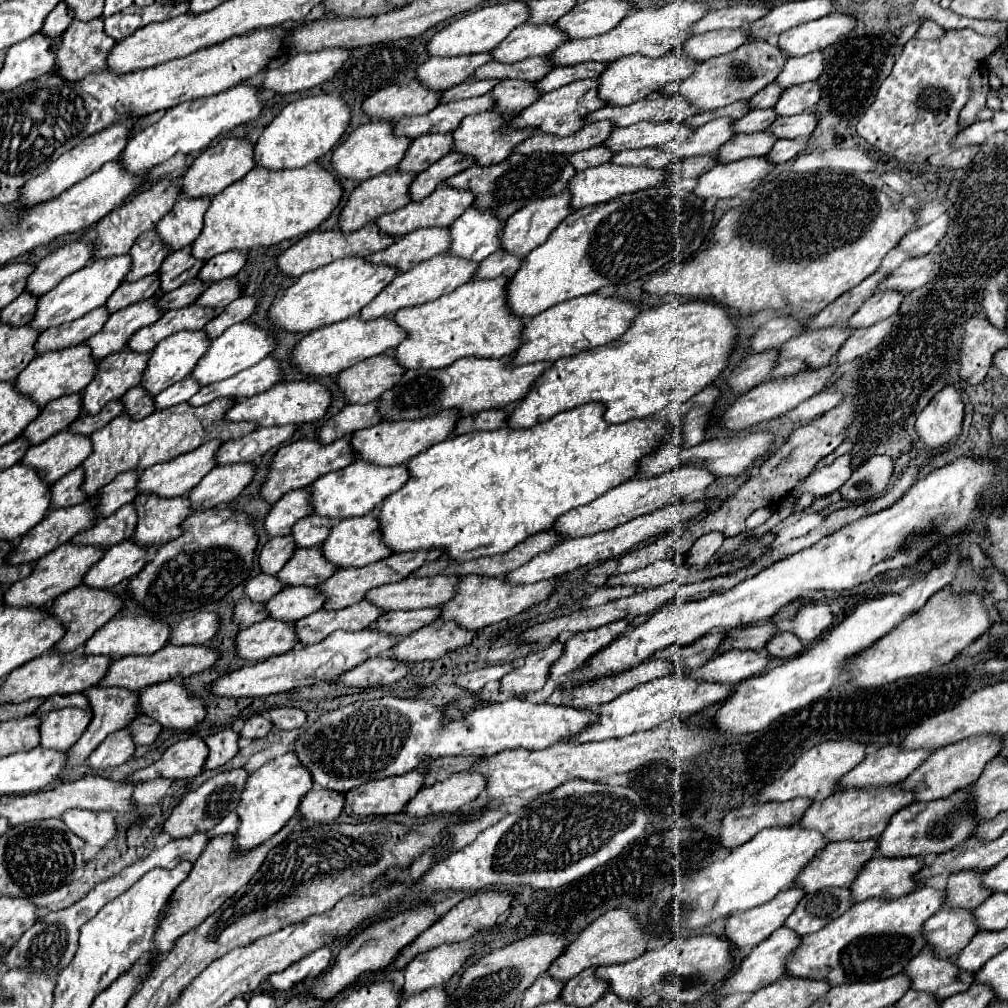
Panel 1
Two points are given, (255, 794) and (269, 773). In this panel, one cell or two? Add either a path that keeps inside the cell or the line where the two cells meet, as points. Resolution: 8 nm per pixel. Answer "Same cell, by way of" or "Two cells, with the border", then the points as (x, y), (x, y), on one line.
Same cell, by way of (257, 786)

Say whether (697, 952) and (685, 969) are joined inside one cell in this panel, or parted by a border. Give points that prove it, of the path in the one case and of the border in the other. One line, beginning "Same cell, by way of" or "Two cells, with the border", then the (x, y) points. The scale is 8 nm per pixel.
Same cell, by way of (687, 959)

